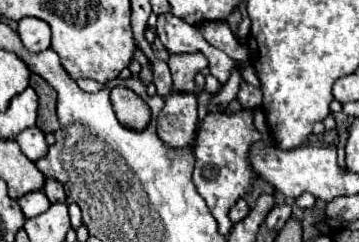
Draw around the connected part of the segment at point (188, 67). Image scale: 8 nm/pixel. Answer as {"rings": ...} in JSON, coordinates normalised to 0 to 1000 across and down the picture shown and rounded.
{"rings":[[[479,223],[468,248],[479,298],[479,380],[535,380],[540,388],[540,314],[579,273],[568,223]]]}

